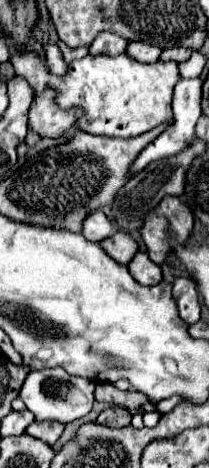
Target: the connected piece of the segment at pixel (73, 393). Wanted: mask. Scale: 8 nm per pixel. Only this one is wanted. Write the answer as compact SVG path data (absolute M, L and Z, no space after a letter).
M49 368L49 370L33 370L29 378L25 380L25 386L19 392L19 398L27 404L27 408L35 414L37 422L45 420L57 420L61 424L69 424L77 418L83 418L91 412L93 406L93 388L95 382L81 376L69 376L61 368Z

